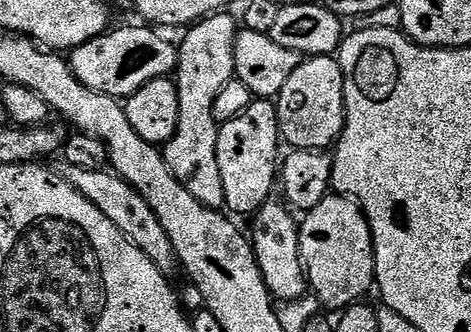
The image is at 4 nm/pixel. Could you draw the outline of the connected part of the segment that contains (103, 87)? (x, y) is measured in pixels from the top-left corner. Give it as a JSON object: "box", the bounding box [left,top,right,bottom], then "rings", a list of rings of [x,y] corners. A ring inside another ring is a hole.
{"box":[68,24,178,100],"rings":[[[146,24],[138,25],[142,26],[111,29],[69,51],[68,61],[74,78],[80,80],[84,88],[92,88],[92,92],[119,100],[131,98],[152,80],[170,78],[178,68],[178,46],[162,35],[165,33]]]}

